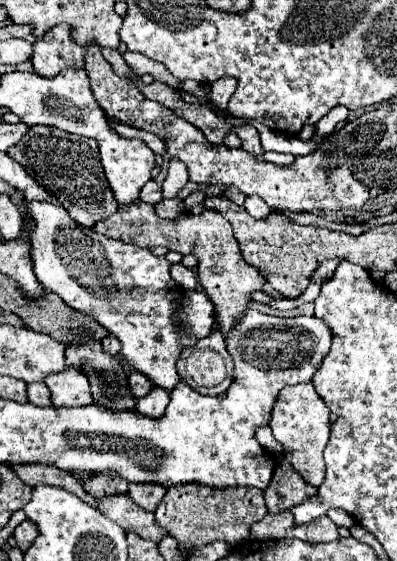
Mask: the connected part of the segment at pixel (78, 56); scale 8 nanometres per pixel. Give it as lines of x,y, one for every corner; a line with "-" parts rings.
58,24
32,46
34,72
40,76
56,76
64,68
84,68
84,56
90,46
96,46
96,42
80,46
72,40
68,24

